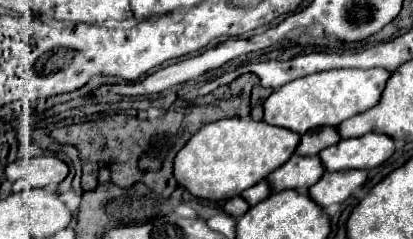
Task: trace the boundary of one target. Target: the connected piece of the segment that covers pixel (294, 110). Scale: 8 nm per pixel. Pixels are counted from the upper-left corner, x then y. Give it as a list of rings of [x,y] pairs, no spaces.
[[[346,68],[298,78],[294,82],[288,82],[288,86],[274,90],[268,96],[268,100],[264,102],[264,120],[272,126],[294,130],[298,134],[304,134],[320,126],[338,126],[340,122],[376,106],[382,98],[384,86],[390,76],[392,72],[380,68],[370,70]]]

